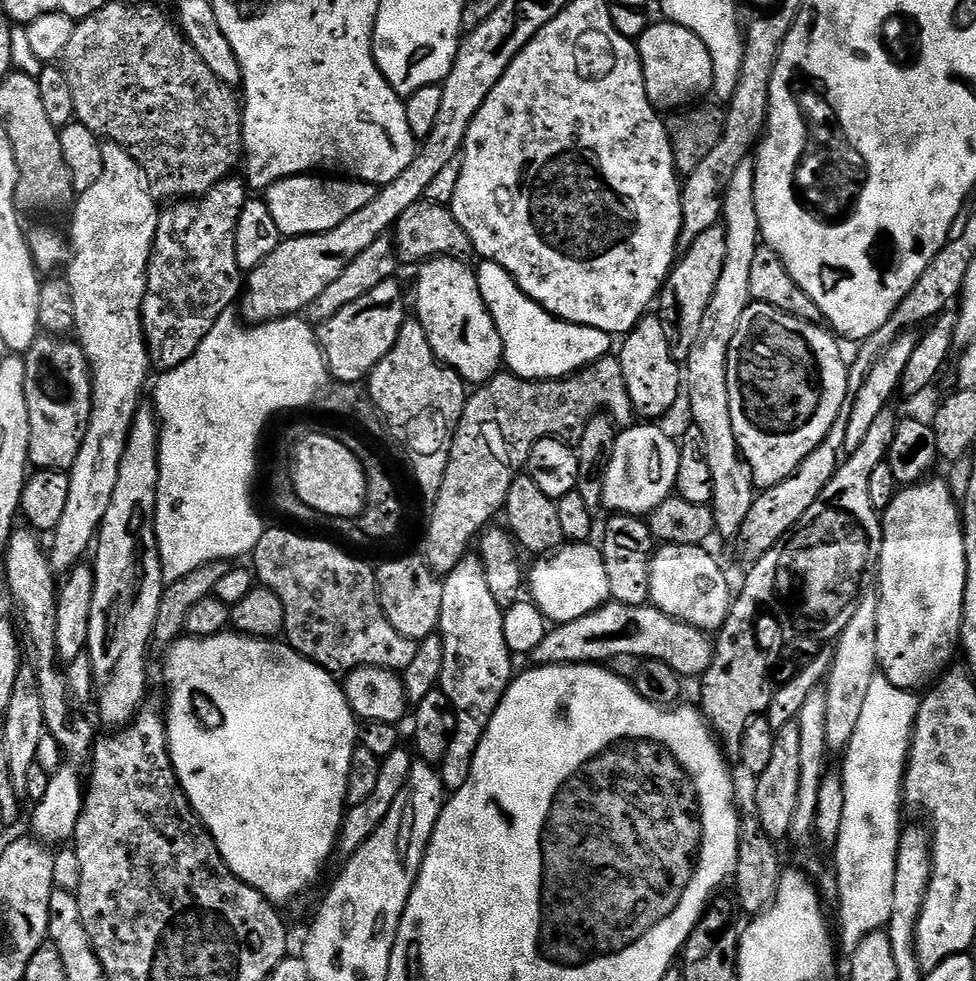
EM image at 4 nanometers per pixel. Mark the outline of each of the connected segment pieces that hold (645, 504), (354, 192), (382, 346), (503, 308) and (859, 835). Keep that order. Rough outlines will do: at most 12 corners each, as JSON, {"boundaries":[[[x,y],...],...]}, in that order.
{"boundaries":[[[655,423],[619,433],[603,507],[647,517],[673,495],[677,441]],[[301,174],[271,184],[281,237],[342,226],[374,202],[364,180]],[[399,279],[378,282],[318,339],[333,381],[360,384],[402,330]],[[502,266],[478,290],[504,364],[560,380],[611,353],[609,333],[549,316]],[[870,682],[842,753],[838,944],[887,929],[920,700]]]}

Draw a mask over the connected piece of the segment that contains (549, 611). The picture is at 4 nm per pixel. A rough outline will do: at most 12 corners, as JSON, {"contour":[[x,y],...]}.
{"contour":[[595,543],[535,561],[530,599],[553,625],[610,600]]}

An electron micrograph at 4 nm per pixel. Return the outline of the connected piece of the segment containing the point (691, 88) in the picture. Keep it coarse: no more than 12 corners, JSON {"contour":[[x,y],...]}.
{"contour":[[671,22],[638,41],[648,100],[683,110],[710,92],[710,50]]}

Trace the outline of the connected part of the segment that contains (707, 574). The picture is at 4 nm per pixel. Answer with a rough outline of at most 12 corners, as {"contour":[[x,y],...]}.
{"contour":[[666,544],[650,604],[716,634],[734,588],[699,544]]}

